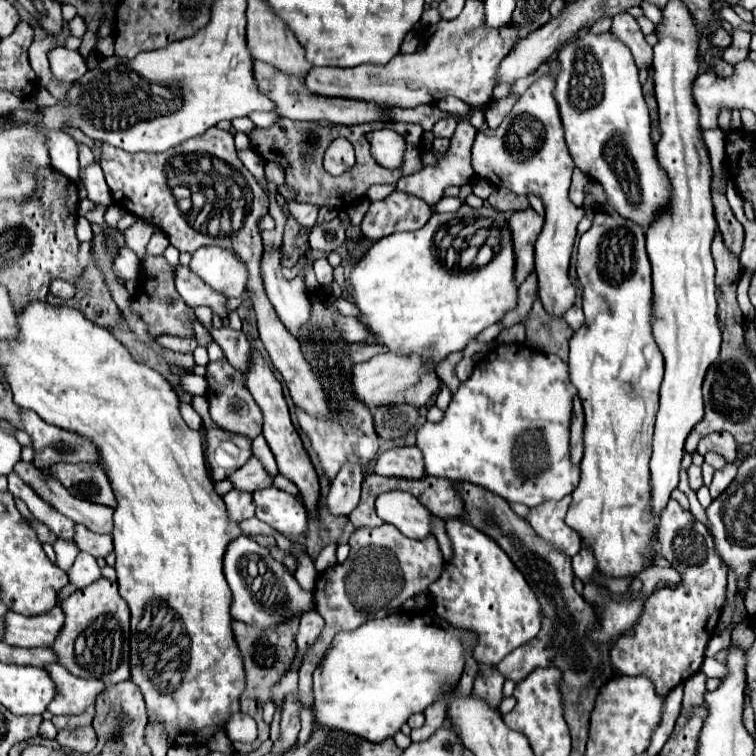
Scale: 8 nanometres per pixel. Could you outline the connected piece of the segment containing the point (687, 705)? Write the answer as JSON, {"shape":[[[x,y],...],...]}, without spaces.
{"shape":[[[696,673],[684,683],[684,701],[682,701],[682,713],[680,713],[682,717],[692,715],[694,709],[704,705],[704,691],[706,691],[704,683],[706,683],[704,673]]]}

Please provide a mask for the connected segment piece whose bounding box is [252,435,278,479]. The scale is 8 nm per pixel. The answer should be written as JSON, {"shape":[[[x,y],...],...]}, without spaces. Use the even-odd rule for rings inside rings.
{"shape":[[[258,435],[256,441],[252,441],[252,453],[260,463],[264,463],[264,469],[270,471],[270,475],[274,479],[278,475],[278,465],[276,465],[276,459],[274,459],[274,455],[262,435]]]}

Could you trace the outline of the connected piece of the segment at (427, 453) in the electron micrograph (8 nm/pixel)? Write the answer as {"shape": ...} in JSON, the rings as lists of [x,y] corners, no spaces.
{"shape":[[[498,345],[494,351],[490,351],[490,355],[486,359],[482,359],[474,367],[474,373],[470,375],[470,379],[460,383],[458,391],[452,395],[452,401],[450,401],[448,409],[444,411],[444,419],[440,423],[428,423],[426,421],[418,429],[418,433],[416,433],[418,449],[422,451],[422,457],[424,457],[426,475],[444,477],[444,479],[464,479],[464,481],[482,485],[484,489],[490,489],[490,491],[498,493],[500,497],[504,497],[510,503],[524,503],[528,507],[536,507],[544,501],[558,501],[558,499],[570,495],[580,481],[580,467],[570,461],[570,417],[572,417],[572,399],[576,395],[578,395],[578,389],[570,381],[570,367],[560,357],[534,351],[526,345],[518,345],[518,347],[516,345]]]}

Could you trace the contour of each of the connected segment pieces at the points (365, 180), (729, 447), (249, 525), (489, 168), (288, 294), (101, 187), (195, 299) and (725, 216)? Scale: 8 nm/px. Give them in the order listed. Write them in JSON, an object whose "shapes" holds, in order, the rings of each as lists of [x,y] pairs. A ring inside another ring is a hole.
{"shapes":[[[[280,119],[274,127],[270,129],[254,129],[250,135],[250,145],[252,149],[264,159],[264,161],[274,161],[278,163],[284,173],[286,173],[286,183],[298,191],[296,201],[302,203],[312,203],[312,205],[326,205],[332,209],[342,209],[346,205],[356,203],[362,199],[368,191],[370,185],[376,183],[396,183],[400,177],[408,173],[416,173],[422,169],[422,133],[424,129],[418,123],[392,123],[392,121],[376,121],[376,123],[364,123],[364,125],[334,125],[326,121],[292,121],[292,119]],[[376,129],[392,129],[400,133],[406,141],[406,151],[404,151],[404,163],[398,169],[386,169],[376,163],[376,159],[370,153],[370,143],[366,139],[366,133],[376,131]],[[344,137],[348,139],[354,149],[356,149],[356,165],[346,171],[340,177],[332,177],[330,173],[324,171],[322,167],[322,157],[326,147],[336,139]]],[[[726,431],[710,433],[704,439],[700,439],[700,443],[698,443],[700,455],[704,455],[706,451],[714,451],[714,453],[720,453],[728,463],[736,461],[736,449],[738,449],[738,445],[736,445],[734,437],[728,435]]],[[[252,517],[252,519],[246,519],[246,521],[242,521],[240,523],[240,529],[246,533],[246,535],[264,535],[262,533],[262,529],[264,527],[268,527],[268,525],[264,525],[264,523],[260,523],[256,517]]],[[[558,59],[548,61],[548,67],[550,71],[544,77],[536,79],[524,91],[524,95],[516,101],[516,105],[498,129],[478,131],[476,141],[472,145],[472,167],[476,175],[492,181],[496,187],[510,189],[514,195],[536,195],[542,199],[546,207],[546,223],[536,241],[536,275],[540,299],[550,315],[562,317],[562,313],[572,307],[576,297],[576,289],[568,279],[568,267],[576,239],[576,225],[584,217],[585,210],[576,207],[568,199],[574,161],[564,141],[560,109],[554,99],[556,77],[560,73]],[[516,135],[532,137],[524,137],[524,143],[516,143],[520,139]]],[[[280,249],[264,251],[262,273],[264,273],[264,289],[268,291],[268,299],[272,301],[278,317],[284,321],[286,329],[300,339],[302,325],[310,321],[312,303],[306,293],[305,277],[313,267],[315,260],[305,258],[300,273],[294,279],[284,279],[280,273]]],[[[94,161],[92,165],[86,167],[86,171],[80,173],[84,185],[86,185],[86,191],[88,191],[88,199],[92,203],[102,203],[102,205],[112,205],[112,197],[110,197],[110,189],[104,181],[104,175],[102,175],[102,169],[100,169],[100,163]]],[[[188,267],[176,269],[176,289],[188,307],[208,305],[216,315],[228,315],[224,307],[226,297],[220,297],[220,293],[208,289],[208,285],[204,285],[204,281],[200,281],[200,277],[196,277]]],[[[712,189],[712,203],[714,203],[714,217],[718,221],[718,229],[724,237],[724,243],[728,245],[730,251],[740,253],[742,251],[742,241],[744,241],[744,229],[742,229],[740,221],[734,217],[726,195]]]]}

